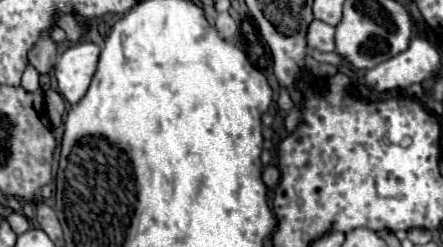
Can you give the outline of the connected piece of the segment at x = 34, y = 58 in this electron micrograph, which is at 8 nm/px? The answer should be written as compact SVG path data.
M48 34L42 36L42 40L38 40L38 44L30 50L28 60L38 70L38 74L50 74L56 64L56 44L48 38Z

